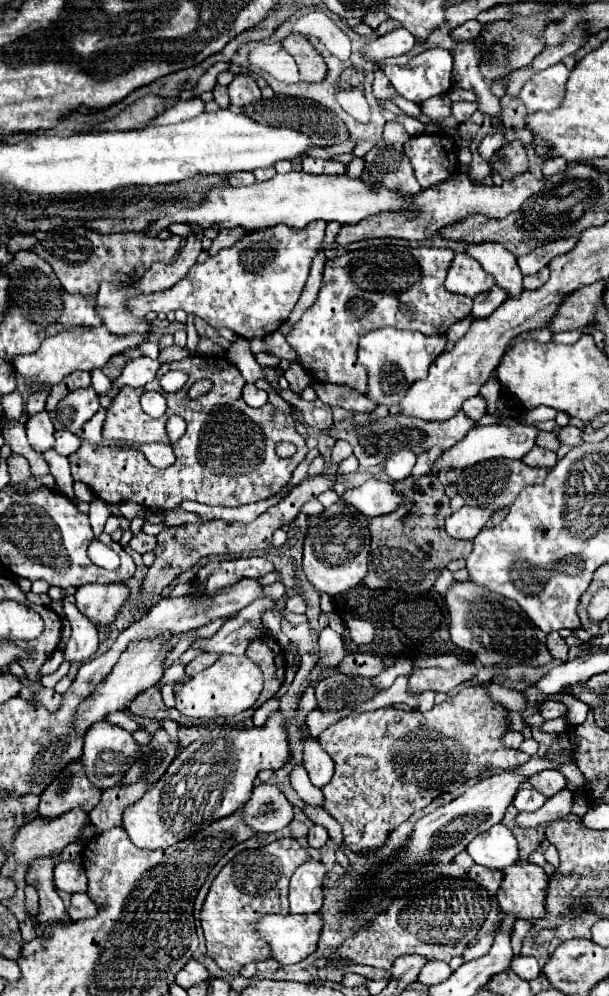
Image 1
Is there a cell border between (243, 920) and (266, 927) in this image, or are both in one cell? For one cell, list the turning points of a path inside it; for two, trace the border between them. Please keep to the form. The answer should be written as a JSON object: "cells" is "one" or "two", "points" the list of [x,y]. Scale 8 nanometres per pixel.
{"cells":"two","points":[[269,947],[266,947],[265,941],[254,931],[254,923],[258,920],[258,917],[262,916],[262,913],[282,915]]}

